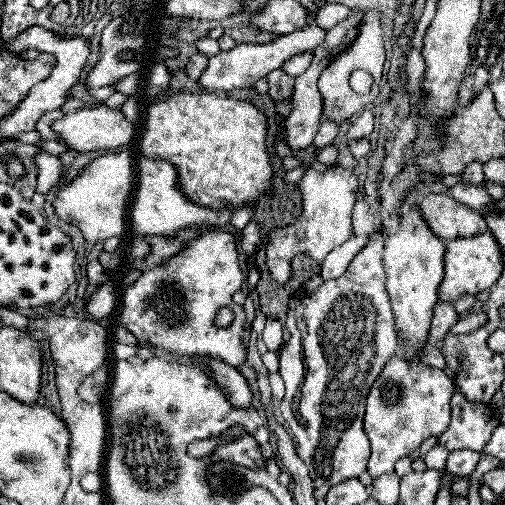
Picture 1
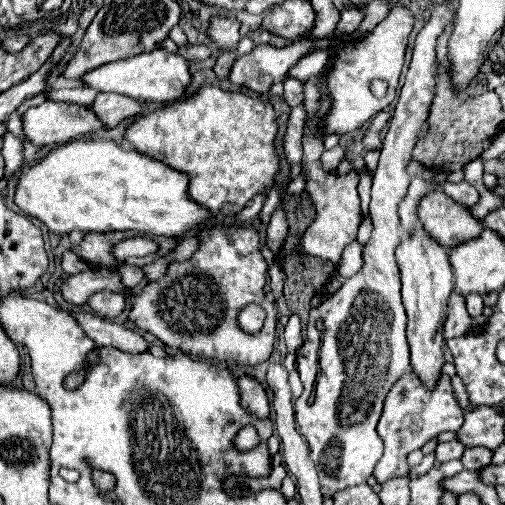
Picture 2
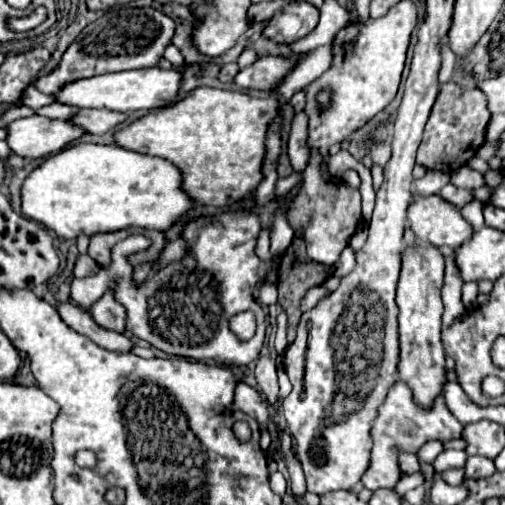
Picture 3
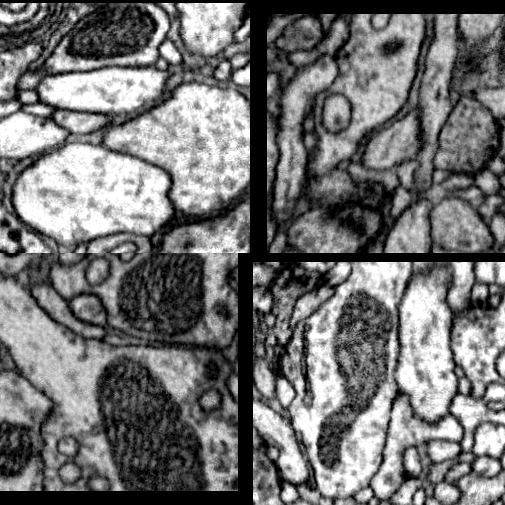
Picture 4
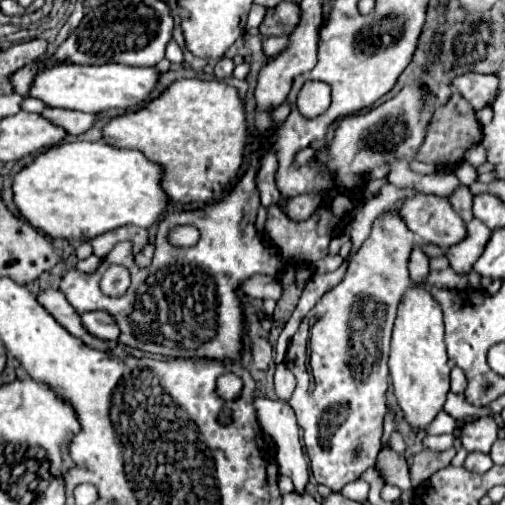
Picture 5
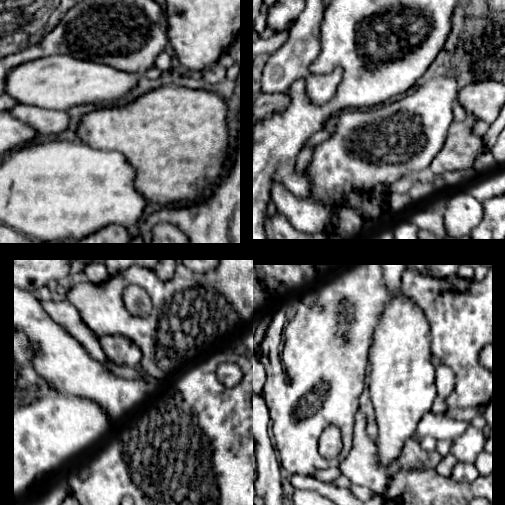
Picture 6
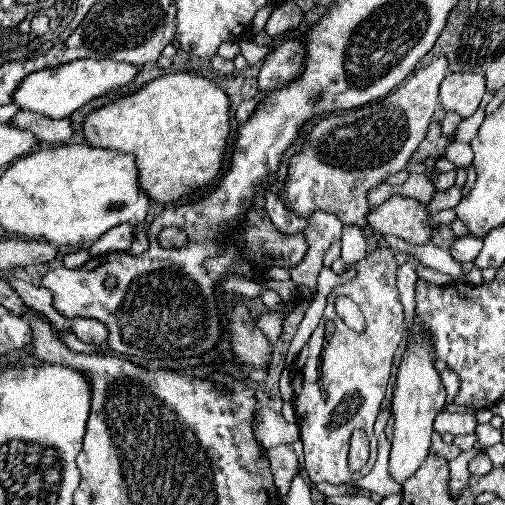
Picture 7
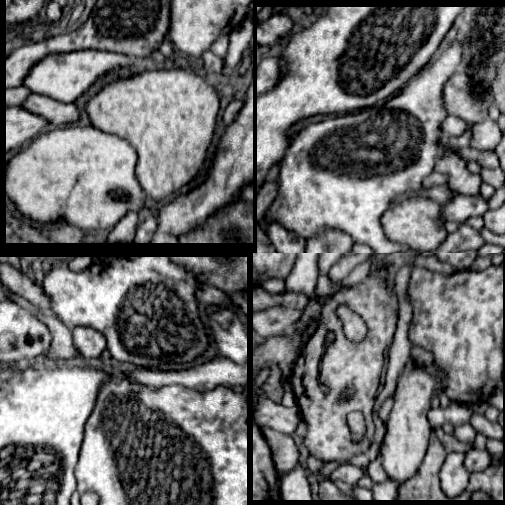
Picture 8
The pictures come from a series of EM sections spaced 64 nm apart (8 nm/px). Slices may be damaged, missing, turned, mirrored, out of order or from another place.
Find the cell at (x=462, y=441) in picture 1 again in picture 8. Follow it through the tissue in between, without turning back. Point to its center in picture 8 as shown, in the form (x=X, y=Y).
(x=490, y=431)

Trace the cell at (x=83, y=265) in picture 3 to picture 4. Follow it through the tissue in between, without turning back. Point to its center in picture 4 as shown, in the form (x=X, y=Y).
(x=75, y=254)

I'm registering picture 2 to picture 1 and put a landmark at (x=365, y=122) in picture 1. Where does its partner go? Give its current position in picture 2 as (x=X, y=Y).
(x=378, y=123)

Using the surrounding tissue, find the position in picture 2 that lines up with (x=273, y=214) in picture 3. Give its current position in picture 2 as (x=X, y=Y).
(x=271, y=215)

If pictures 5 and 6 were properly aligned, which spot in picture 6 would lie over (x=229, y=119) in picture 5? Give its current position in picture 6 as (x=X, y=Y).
(x=221, y=122)

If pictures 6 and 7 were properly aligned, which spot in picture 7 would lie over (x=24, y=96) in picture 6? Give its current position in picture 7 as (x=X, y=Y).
(x=41, y=104)

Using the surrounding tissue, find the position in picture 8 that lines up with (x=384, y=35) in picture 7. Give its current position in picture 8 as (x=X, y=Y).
(x=384, y=39)

